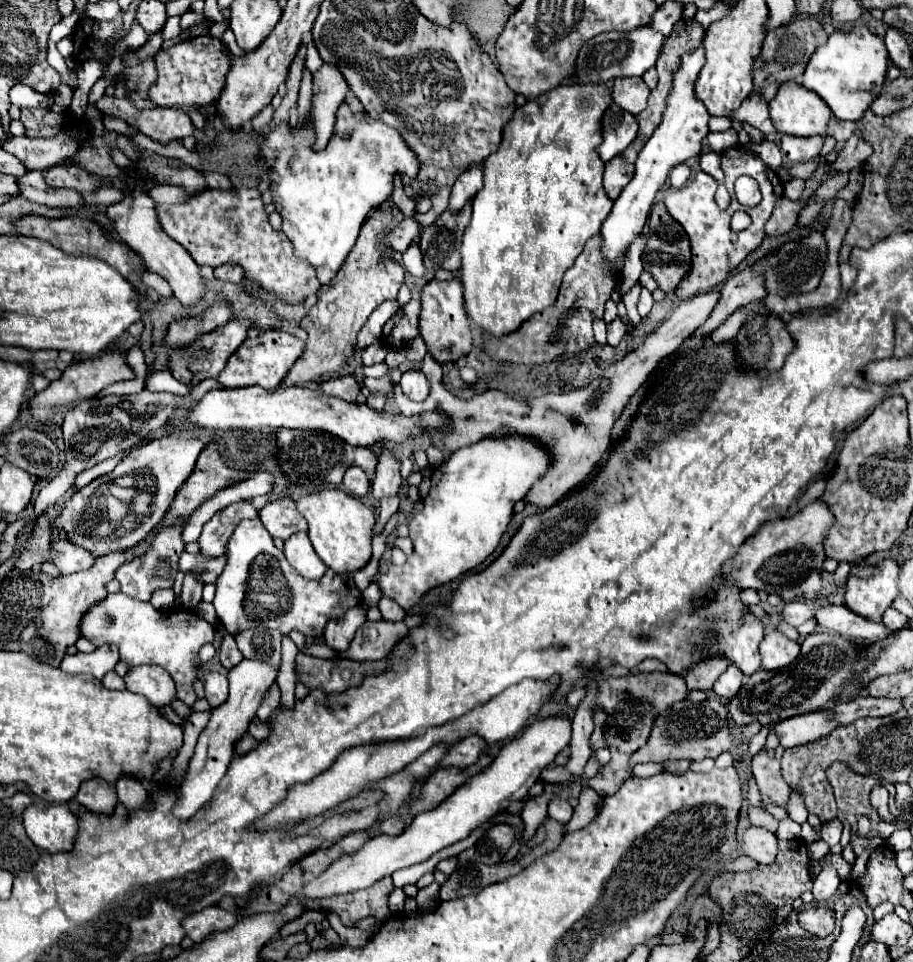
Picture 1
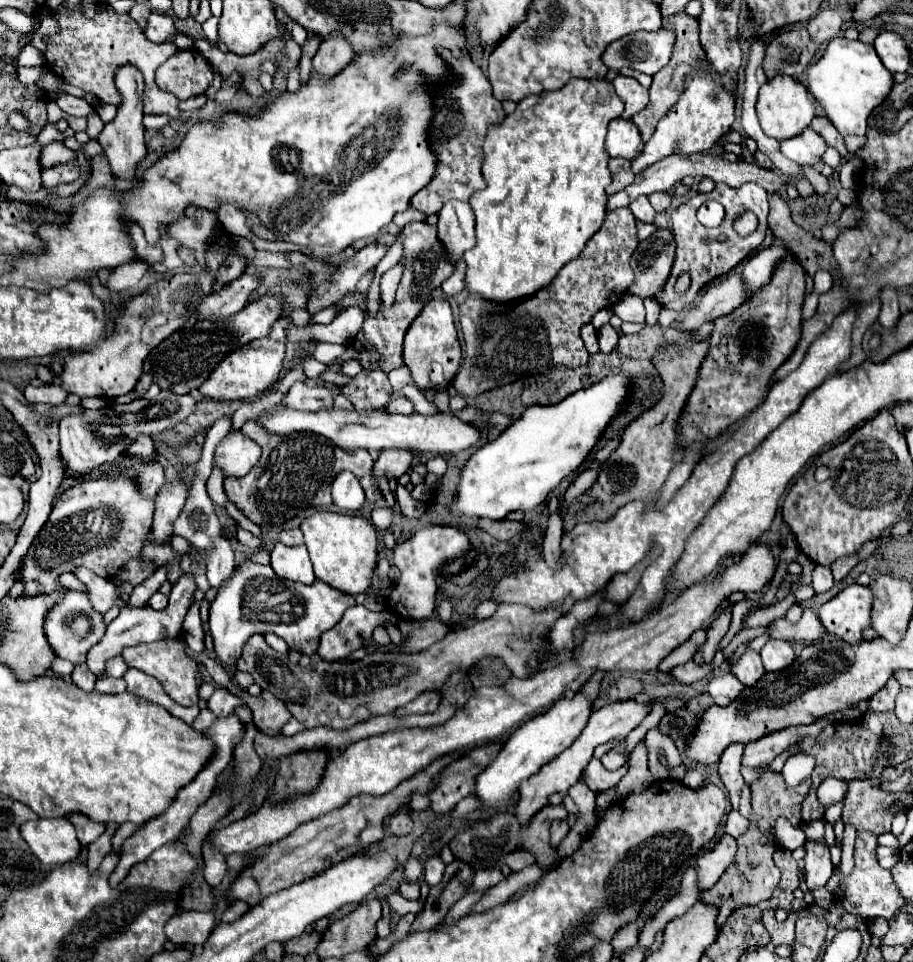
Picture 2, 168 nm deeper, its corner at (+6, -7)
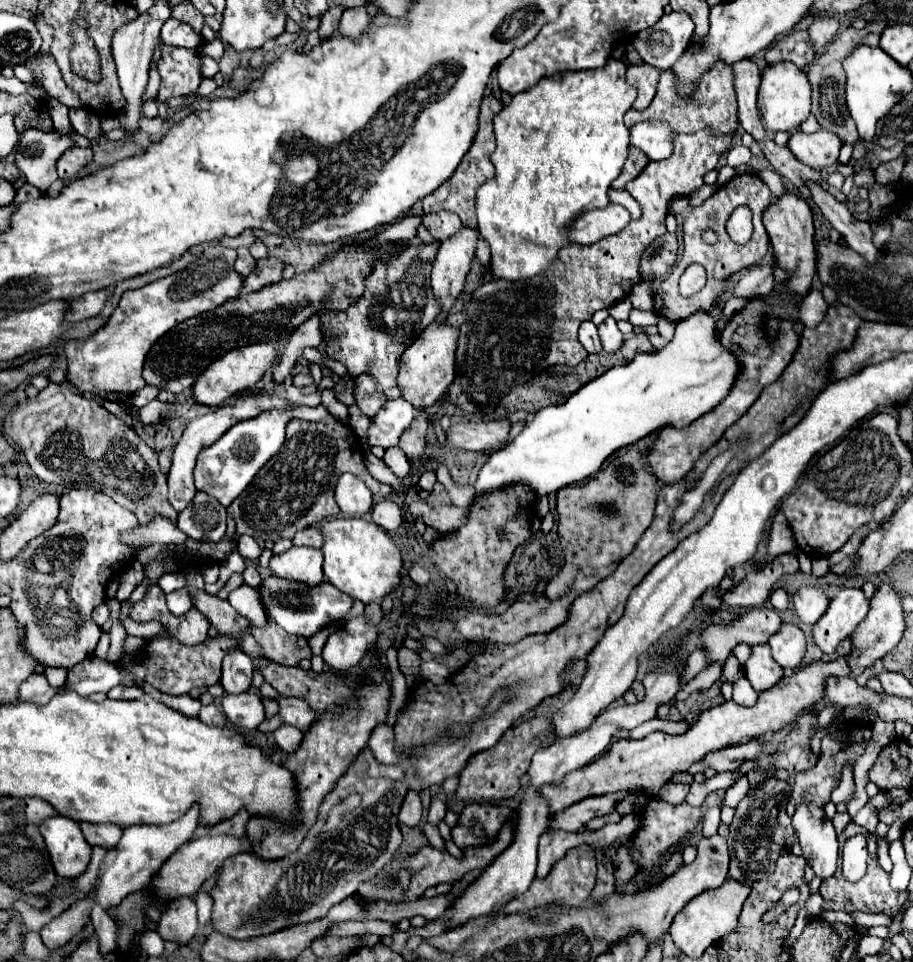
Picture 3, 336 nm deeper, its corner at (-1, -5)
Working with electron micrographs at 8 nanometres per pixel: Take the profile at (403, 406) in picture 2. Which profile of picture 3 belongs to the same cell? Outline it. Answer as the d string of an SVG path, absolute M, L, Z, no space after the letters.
M397 398L385 402L385 406L371 420L371 426L367 430L367 444L381 448L397 446L403 430L409 428L413 418L415 408L411 408L411 404L407 404L405 400Z

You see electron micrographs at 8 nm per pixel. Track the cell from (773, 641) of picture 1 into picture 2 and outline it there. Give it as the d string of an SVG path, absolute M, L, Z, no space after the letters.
M770 639L760 650L760 656L766 672L776 672L794 660L794 650L786 640Z

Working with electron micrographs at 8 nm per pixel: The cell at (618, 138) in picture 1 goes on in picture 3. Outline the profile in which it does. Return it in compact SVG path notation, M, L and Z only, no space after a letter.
M661 120L639 122L631 128L631 144L641 148L651 160L665 160L673 154L673 140L677 130Z

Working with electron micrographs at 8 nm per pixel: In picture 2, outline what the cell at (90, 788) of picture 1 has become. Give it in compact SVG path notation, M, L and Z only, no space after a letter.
M72 812L68 818L70 818L70 822L74 824L74 828L76 828L76 832L78 832L78 840L80 840L82 846L88 846L90 842L98 840L98 838L104 834L104 830L106 830L104 824L90 820L86 814L76 814L76 812Z

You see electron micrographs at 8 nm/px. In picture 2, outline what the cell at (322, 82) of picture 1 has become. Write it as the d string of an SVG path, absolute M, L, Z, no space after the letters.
M328 38L312 60L312 72L322 78L336 78L352 62L352 48L344 38Z

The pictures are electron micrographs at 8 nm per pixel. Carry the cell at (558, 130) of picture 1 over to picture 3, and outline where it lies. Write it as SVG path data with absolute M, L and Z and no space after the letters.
M609 58L599 70L541 78L535 86L515 94L495 116L497 148L491 154L495 176L477 190L475 198L479 236L491 246L491 272L495 278L521 280L543 272L555 262L557 252L569 244L567 234L575 216L609 204L607 190L619 176L629 150L629 130L623 124L623 116L637 98L637 88L627 84L625 72L627 66L621 60Z

